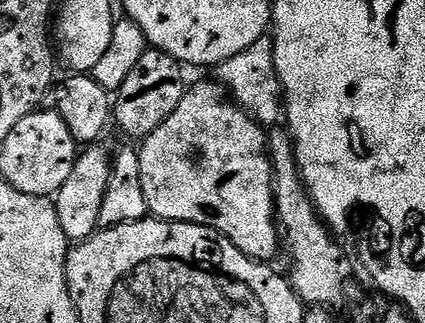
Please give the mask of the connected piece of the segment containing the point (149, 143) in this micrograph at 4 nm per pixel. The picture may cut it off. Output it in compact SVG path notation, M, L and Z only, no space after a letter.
M215 79L212 80L204 80L201 84L194 85L193 88L191 85L185 91L182 102L178 102L178 110L174 110L174 114L170 114L170 118L166 118L166 122L162 122L162 126L158 126L158 130L154 130L154 134L143 137L141 144L144 145L139 145L138 151L140 165L142 166L142 190L146 194L148 211L153 217L161 220L177 220L187 224L201 224L207 228L218 230L223 236L228 236L230 242L234 242L234 246L238 246L247 256L268 262L273 259L271 256L276 252L276 244L278 248L282 240L282 233L276 222L276 193L274 191L272 158L268 155L268 137L265 129L249 113L245 112L239 103L230 99L224 85Z

